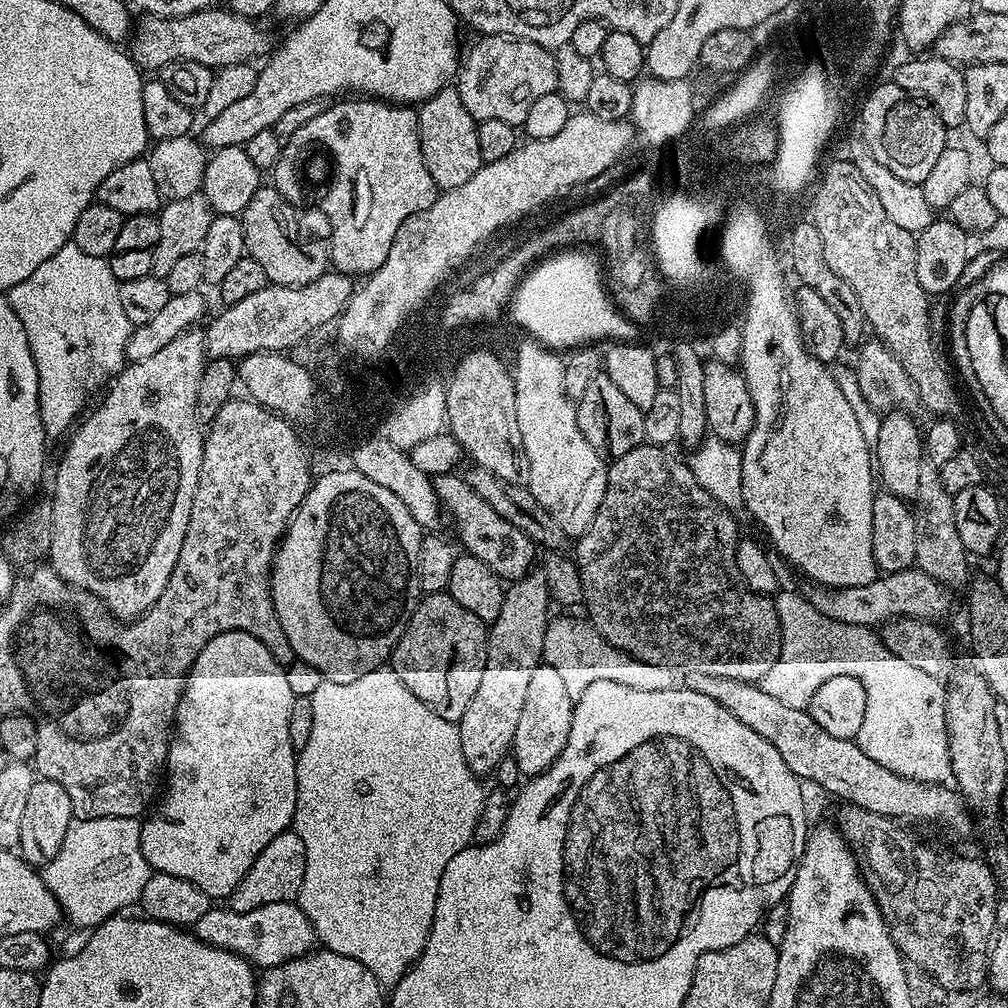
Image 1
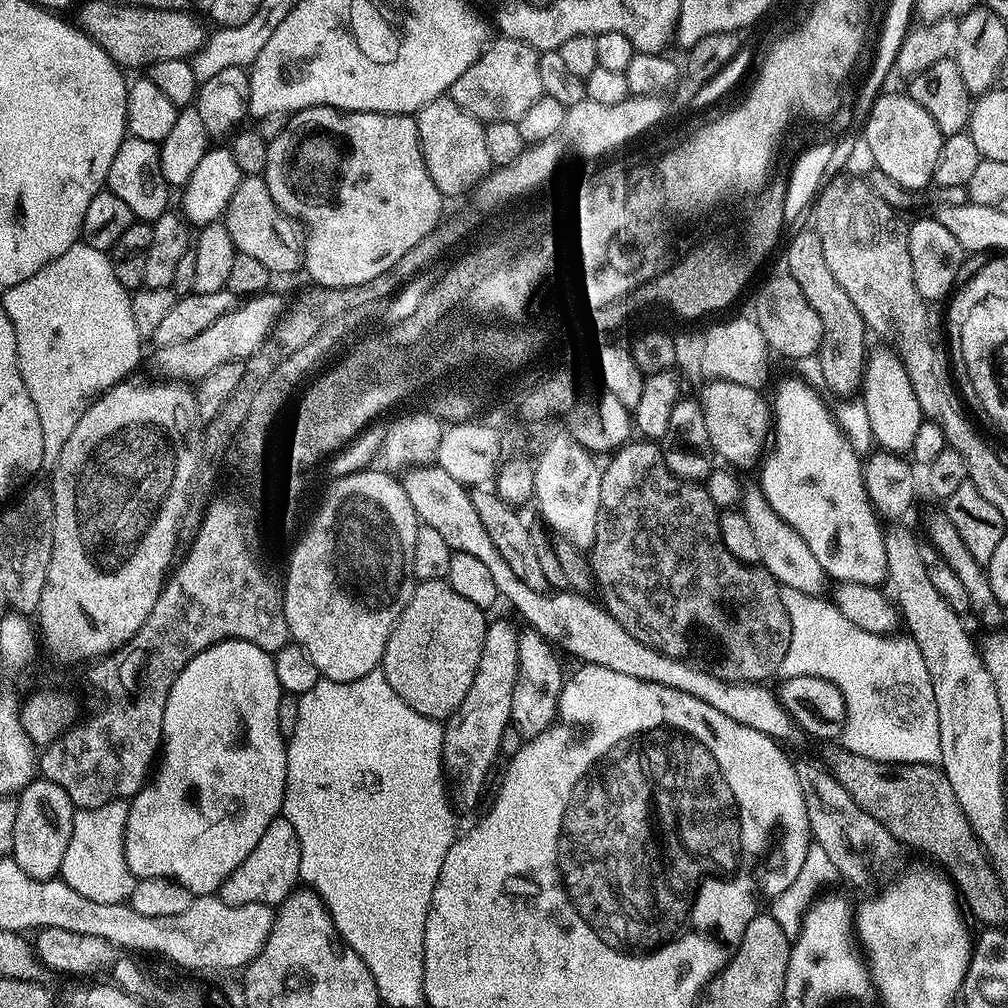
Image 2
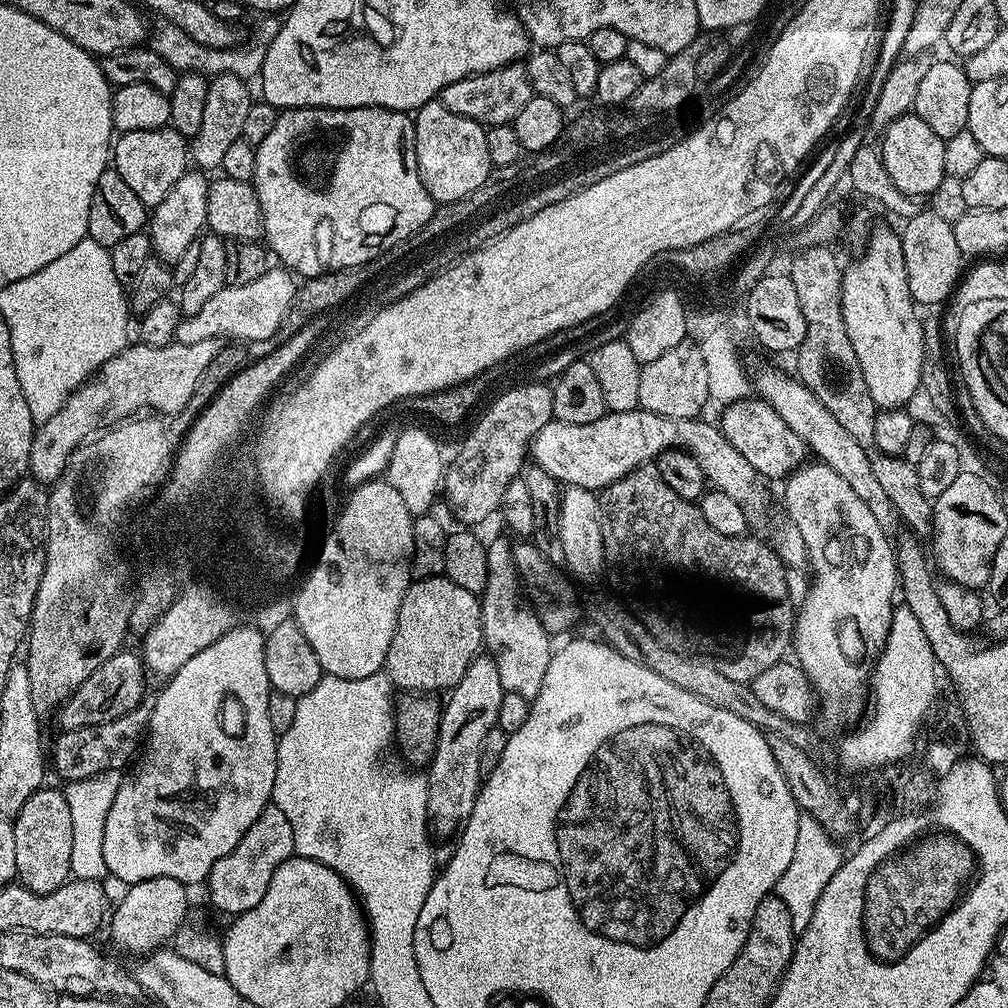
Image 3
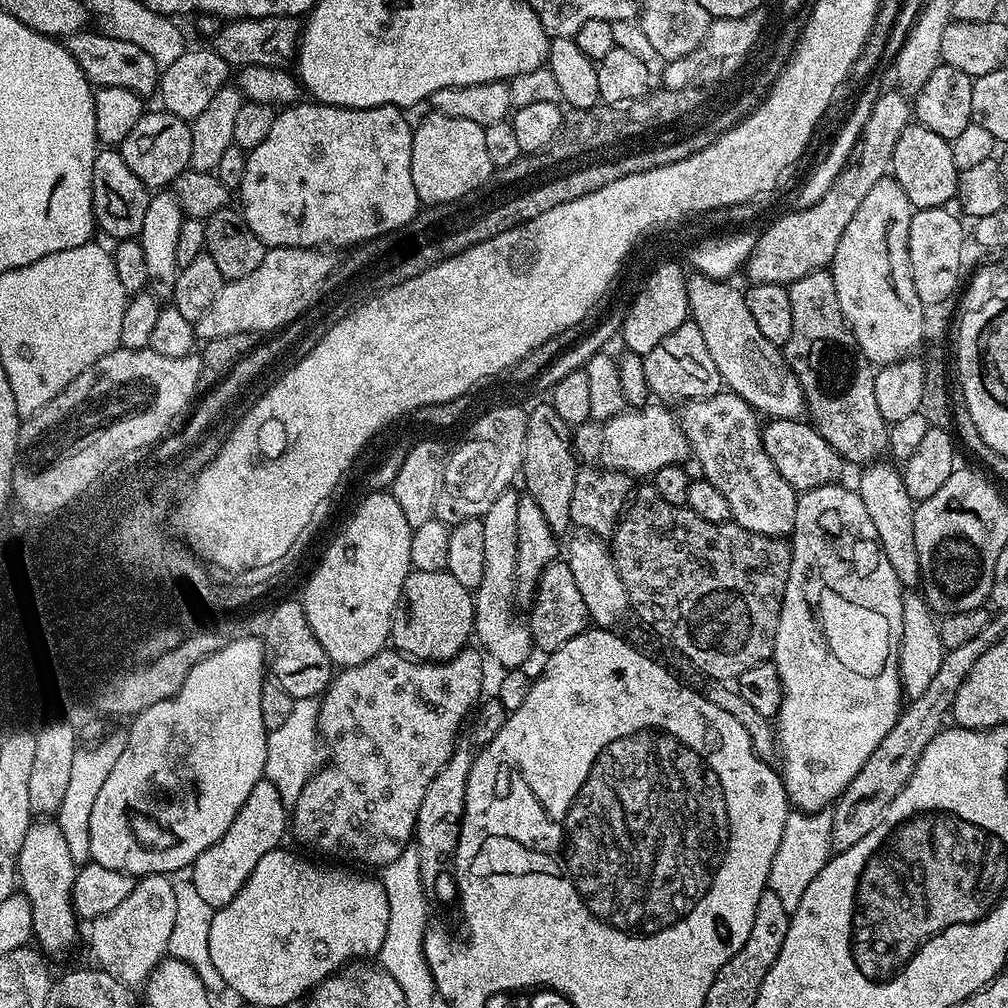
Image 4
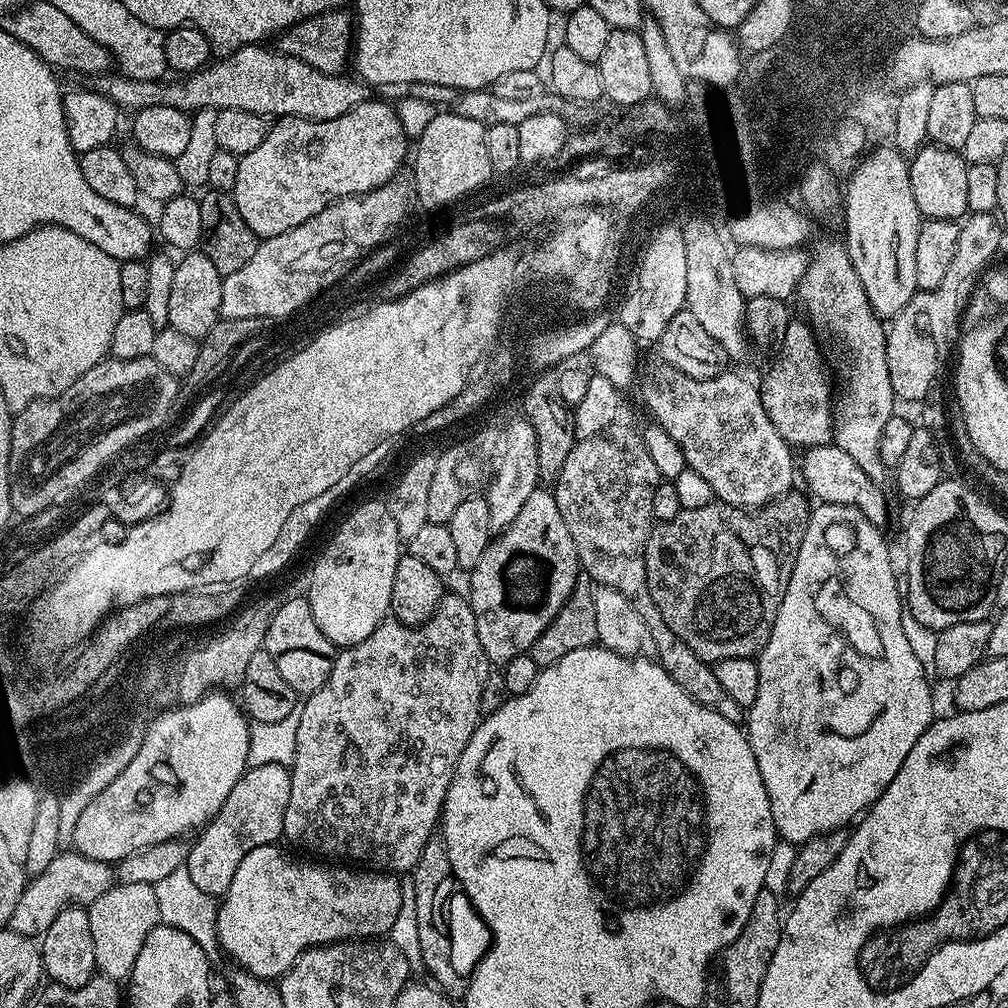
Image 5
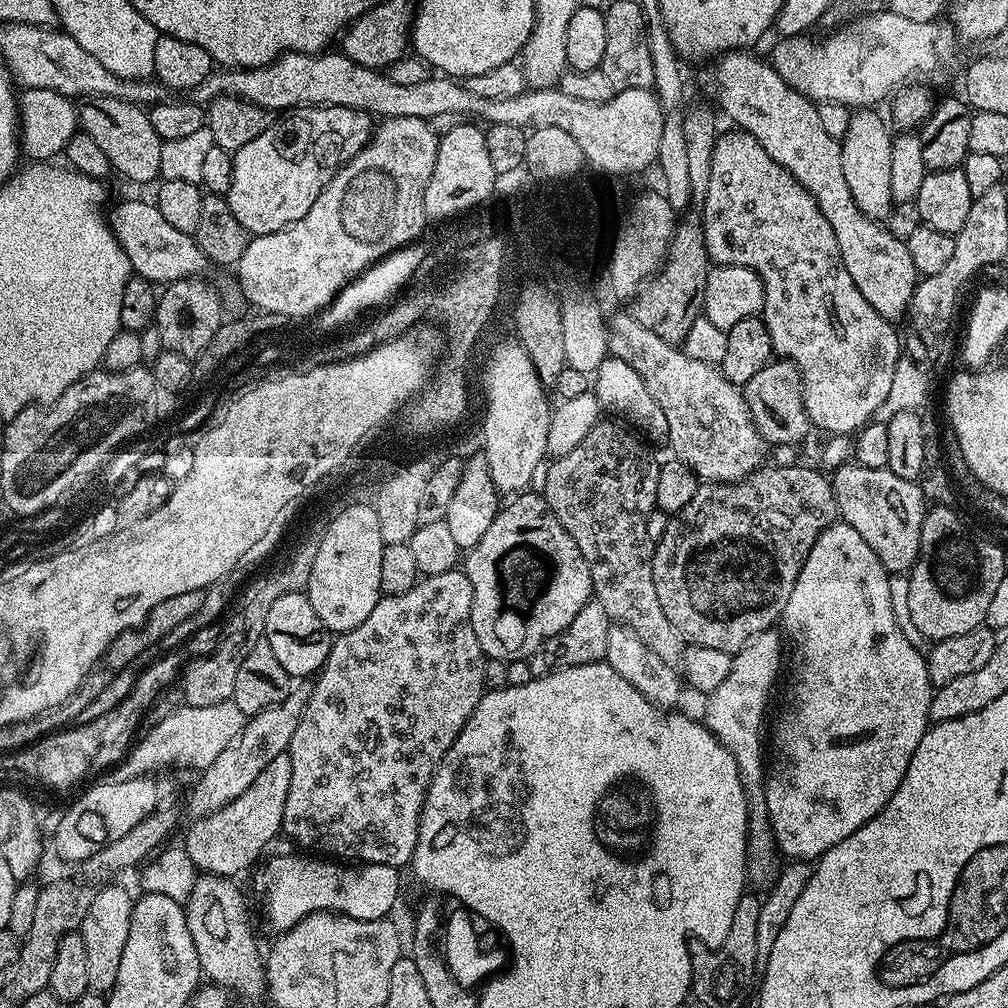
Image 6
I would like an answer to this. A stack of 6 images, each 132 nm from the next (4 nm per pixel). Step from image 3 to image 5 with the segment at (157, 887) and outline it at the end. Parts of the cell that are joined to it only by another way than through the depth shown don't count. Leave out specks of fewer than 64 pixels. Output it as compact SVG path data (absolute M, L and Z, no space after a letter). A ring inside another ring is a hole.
M113 883L102 898L87 905L86 911L90 918L90 935L94 937L97 969L112 980L123 981L132 974L134 958L138 958L142 942L146 942L150 930L161 923L153 885Z

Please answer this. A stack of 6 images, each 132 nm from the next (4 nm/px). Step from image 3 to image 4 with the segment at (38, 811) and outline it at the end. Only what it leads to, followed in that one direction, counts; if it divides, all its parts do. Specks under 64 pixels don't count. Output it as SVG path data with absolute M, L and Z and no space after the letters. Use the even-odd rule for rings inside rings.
M40 818L30 826L26 842L22 842L22 850L16 856L16 870L22 895L32 907L32 936L39 951L49 957L70 951L76 944L78 925L76 909L72 907L72 887L78 866L70 858L66 838L55 819Z

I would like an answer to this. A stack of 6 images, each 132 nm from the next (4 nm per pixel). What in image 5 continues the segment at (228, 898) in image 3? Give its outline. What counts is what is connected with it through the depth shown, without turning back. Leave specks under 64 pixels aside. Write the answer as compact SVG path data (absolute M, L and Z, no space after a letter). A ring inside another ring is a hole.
M283 764L248 768L234 782L234 790L222 802L220 811L204 825L188 850L187 870L200 891L215 898L223 897L242 858L258 846L276 844L284 834L284 815L290 802L292 773Z

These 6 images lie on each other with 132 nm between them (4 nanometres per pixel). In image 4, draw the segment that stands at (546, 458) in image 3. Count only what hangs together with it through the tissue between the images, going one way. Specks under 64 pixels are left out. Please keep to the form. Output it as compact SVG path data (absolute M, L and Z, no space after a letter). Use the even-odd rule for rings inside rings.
M652 402L639 408L627 409L612 419L588 420L577 425L572 434L575 455L581 461L586 460L585 463L599 464L605 469L621 471L632 476L651 476L662 466L687 461L690 447L686 434L680 428L679 419L673 413L671 416L662 406L666 407Z

